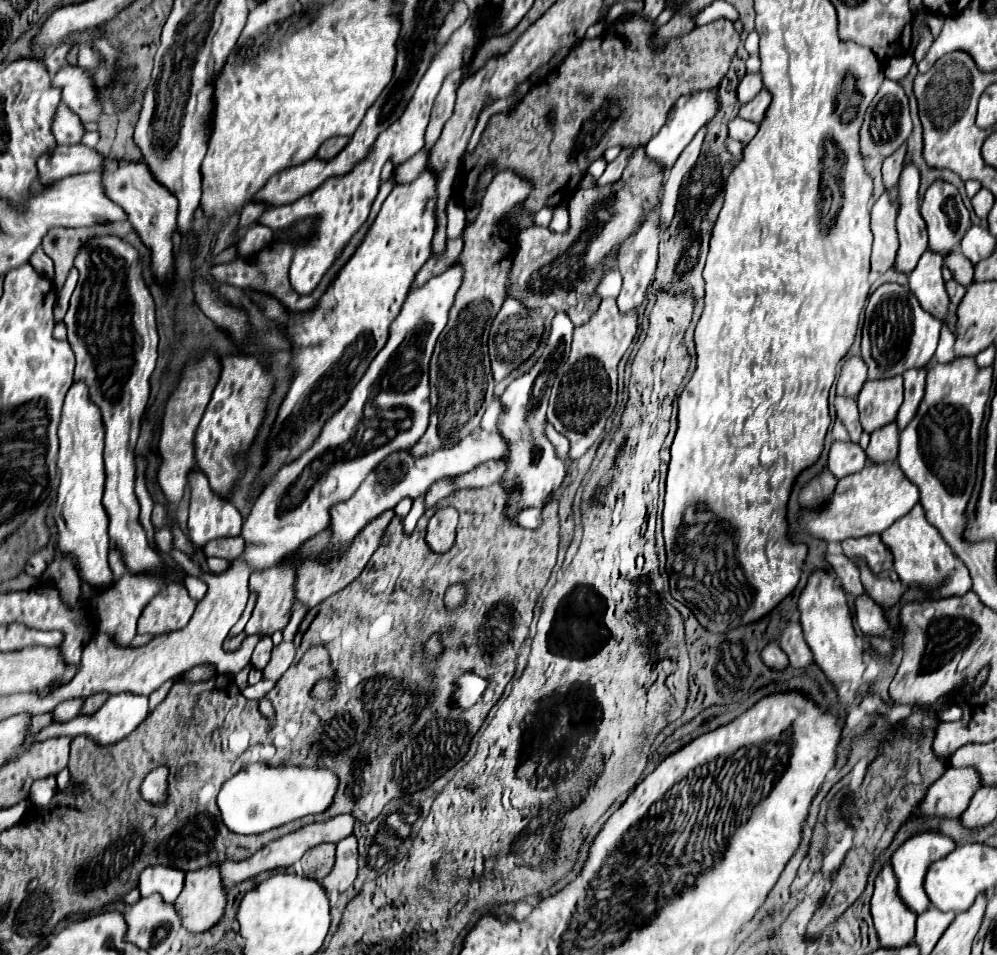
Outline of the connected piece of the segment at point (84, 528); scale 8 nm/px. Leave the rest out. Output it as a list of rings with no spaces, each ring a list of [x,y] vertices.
[[[74,381],[66,393],[62,421],[58,427],[60,451],[60,487],[54,509],[54,521],[58,527],[60,551],[72,555],[78,563],[78,573],[92,587],[108,587],[112,583],[112,571],[108,567],[108,515],[102,505],[104,493],[104,421],[100,409],[90,401],[84,381]]]

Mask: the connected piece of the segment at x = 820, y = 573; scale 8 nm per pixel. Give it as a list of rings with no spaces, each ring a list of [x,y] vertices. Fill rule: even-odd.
[[[814,569],[810,573],[810,579],[798,599],[798,611],[804,639],[814,655],[814,661],[822,667],[822,671],[834,685],[838,685],[840,681],[848,681],[850,689],[856,691],[862,685],[862,673],[866,665],[862,661],[862,651],[854,641],[854,629],[844,591],[842,587],[836,587],[836,575],[832,569]]]

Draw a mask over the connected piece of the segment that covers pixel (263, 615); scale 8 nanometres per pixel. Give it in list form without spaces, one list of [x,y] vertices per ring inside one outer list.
[[[278,563],[268,571],[252,573],[250,593],[256,593],[256,605],[244,631],[248,635],[272,635],[274,631],[284,629],[290,619],[290,607],[294,603],[290,565]]]

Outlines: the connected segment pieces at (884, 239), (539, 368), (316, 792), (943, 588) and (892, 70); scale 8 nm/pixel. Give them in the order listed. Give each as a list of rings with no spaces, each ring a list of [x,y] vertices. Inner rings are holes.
[[[884,193],[872,207],[872,233],[872,277],[878,277],[894,265],[894,255],[898,249],[896,209],[888,199],[888,193]]]
[[[564,311],[556,313],[542,355],[536,359],[532,369],[528,369],[522,377],[516,377],[502,395],[506,413],[500,419],[500,433],[508,441],[508,453],[504,457],[510,459],[510,467],[502,487],[510,491],[510,499],[508,499],[510,517],[516,517],[522,507],[544,507],[558,491],[566,475],[566,463],[560,461],[560,457],[556,457],[556,451],[552,449],[552,445],[548,445],[548,439],[544,437],[542,431],[546,421],[550,387],[554,383],[556,371],[562,367],[562,361],[568,357],[572,331],[574,325],[570,325],[570,317]]]
[[[252,763],[224,783],[218,795],[218,807],[222,811],[222,821],[228,829],[240,835],[250,835],[264,833],[298,817],[328,809],[334,791],[336,775],[328,769],[270,767],[264,763]]]
[[[916,503],[904,517],[894,521],[882,535],[884,545],[888,545],[894,553],[894,569],[904,585],[920,585],[930,591],[934,599],[944,595],[960,595],[970,589],[970,573],[966,565],[954,557],[948,543],[940,537],[938,529],[930,525],[924,517],[924,509]]]
[[[900,55],[900,57],[890,59],[888,65],[886,65],[886,77],[894,79],[894,81],[900,81],[902,77],[906,77],[906,73],[912,67],[912,63],[914,63],[912,55]]]

